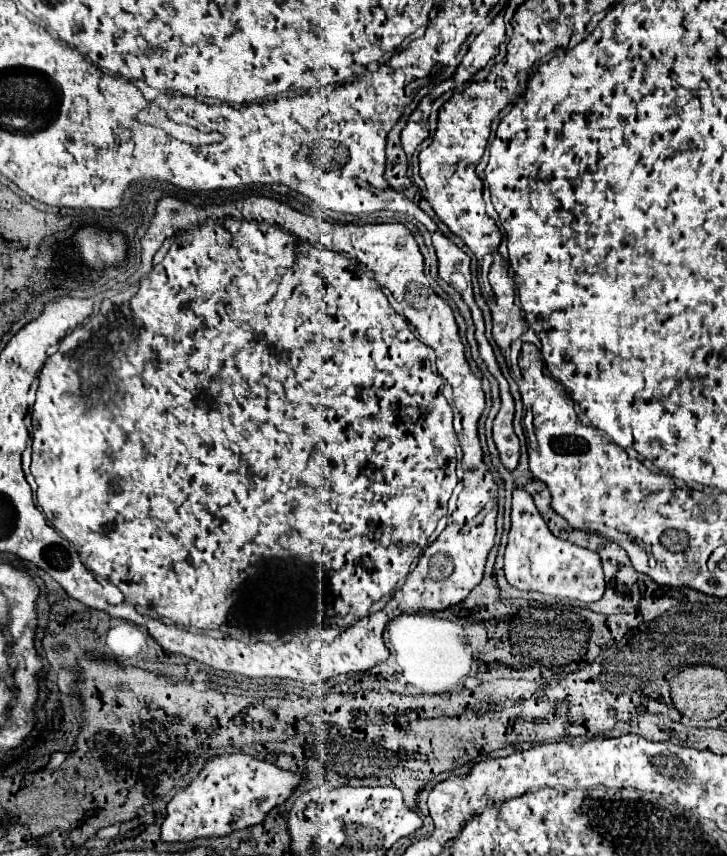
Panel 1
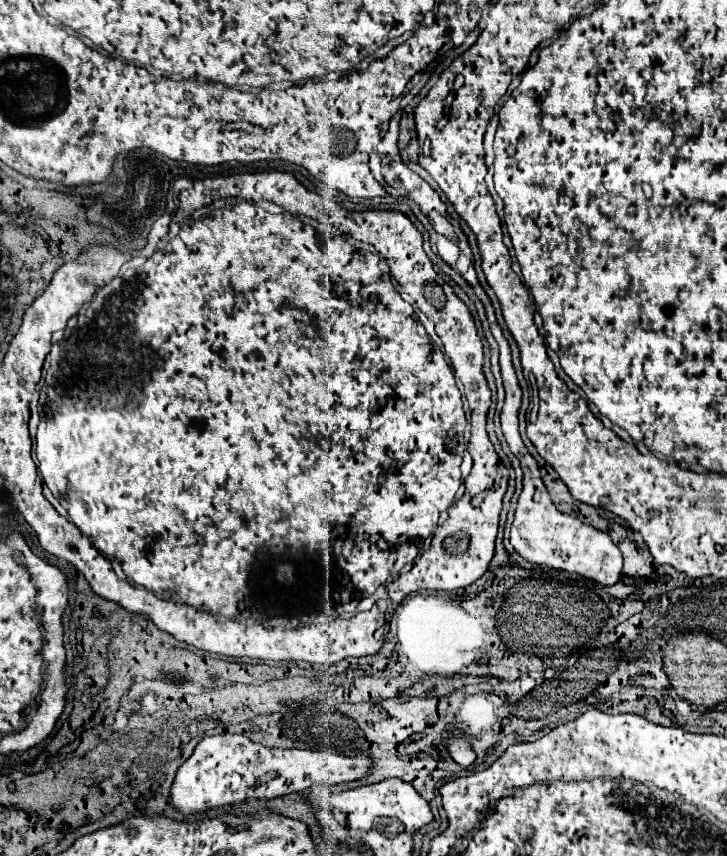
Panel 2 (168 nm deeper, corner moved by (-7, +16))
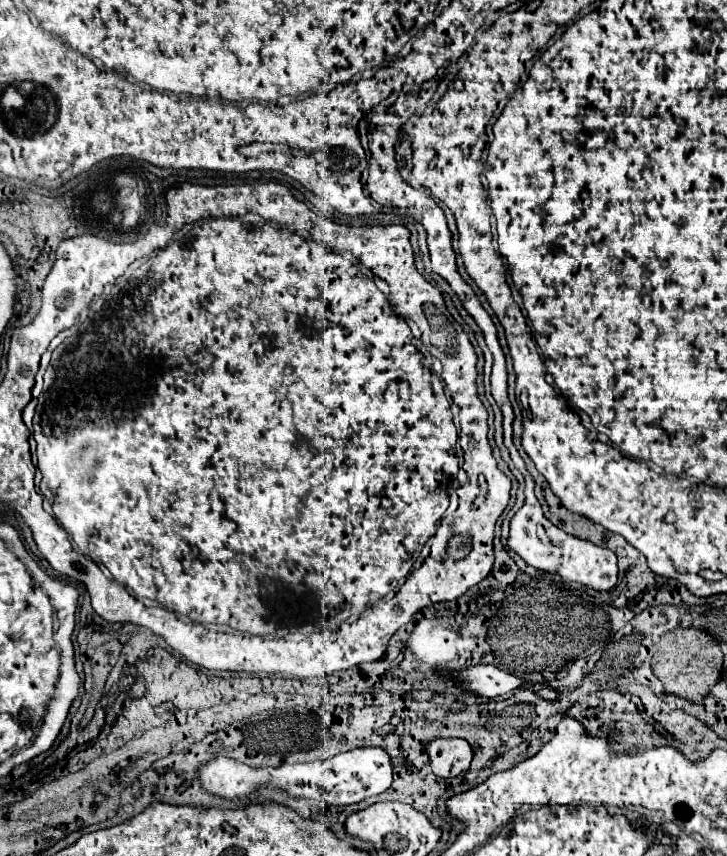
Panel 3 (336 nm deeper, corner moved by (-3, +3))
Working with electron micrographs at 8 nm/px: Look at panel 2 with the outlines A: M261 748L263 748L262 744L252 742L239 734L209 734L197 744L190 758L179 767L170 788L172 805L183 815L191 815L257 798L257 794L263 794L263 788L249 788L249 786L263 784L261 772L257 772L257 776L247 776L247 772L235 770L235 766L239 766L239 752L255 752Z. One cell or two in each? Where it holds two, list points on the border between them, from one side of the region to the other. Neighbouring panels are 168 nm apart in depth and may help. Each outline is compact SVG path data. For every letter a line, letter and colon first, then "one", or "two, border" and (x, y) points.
A: one

